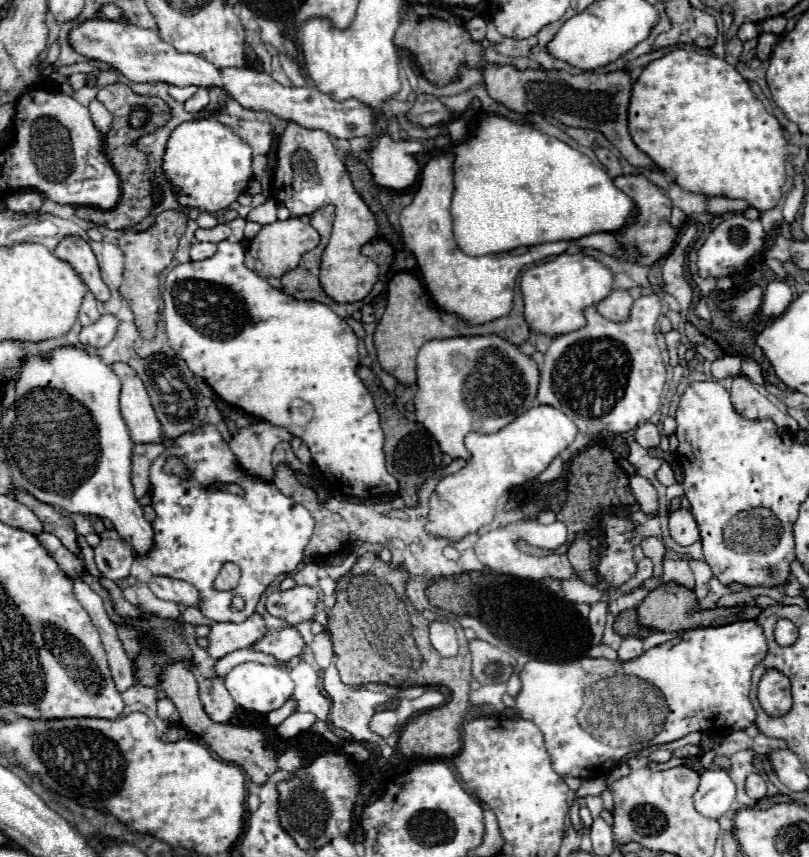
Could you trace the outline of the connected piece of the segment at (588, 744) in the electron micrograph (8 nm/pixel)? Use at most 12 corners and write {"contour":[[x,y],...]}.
{"contour":[[756,620],[630,662],[532,659],[516,708],[552,770],[600,778],[746,730]]}

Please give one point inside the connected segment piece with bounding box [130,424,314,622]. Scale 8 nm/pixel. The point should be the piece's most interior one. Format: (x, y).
(196, 530)

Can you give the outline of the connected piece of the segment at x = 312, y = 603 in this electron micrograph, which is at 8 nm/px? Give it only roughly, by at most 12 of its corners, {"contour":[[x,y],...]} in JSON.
{"contour":[[310,586],[270,592],[272,616],[296,626],[314,620],[318,592]]}

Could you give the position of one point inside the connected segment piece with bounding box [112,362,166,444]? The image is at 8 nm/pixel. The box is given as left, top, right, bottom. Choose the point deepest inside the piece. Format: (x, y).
(144, 427)

